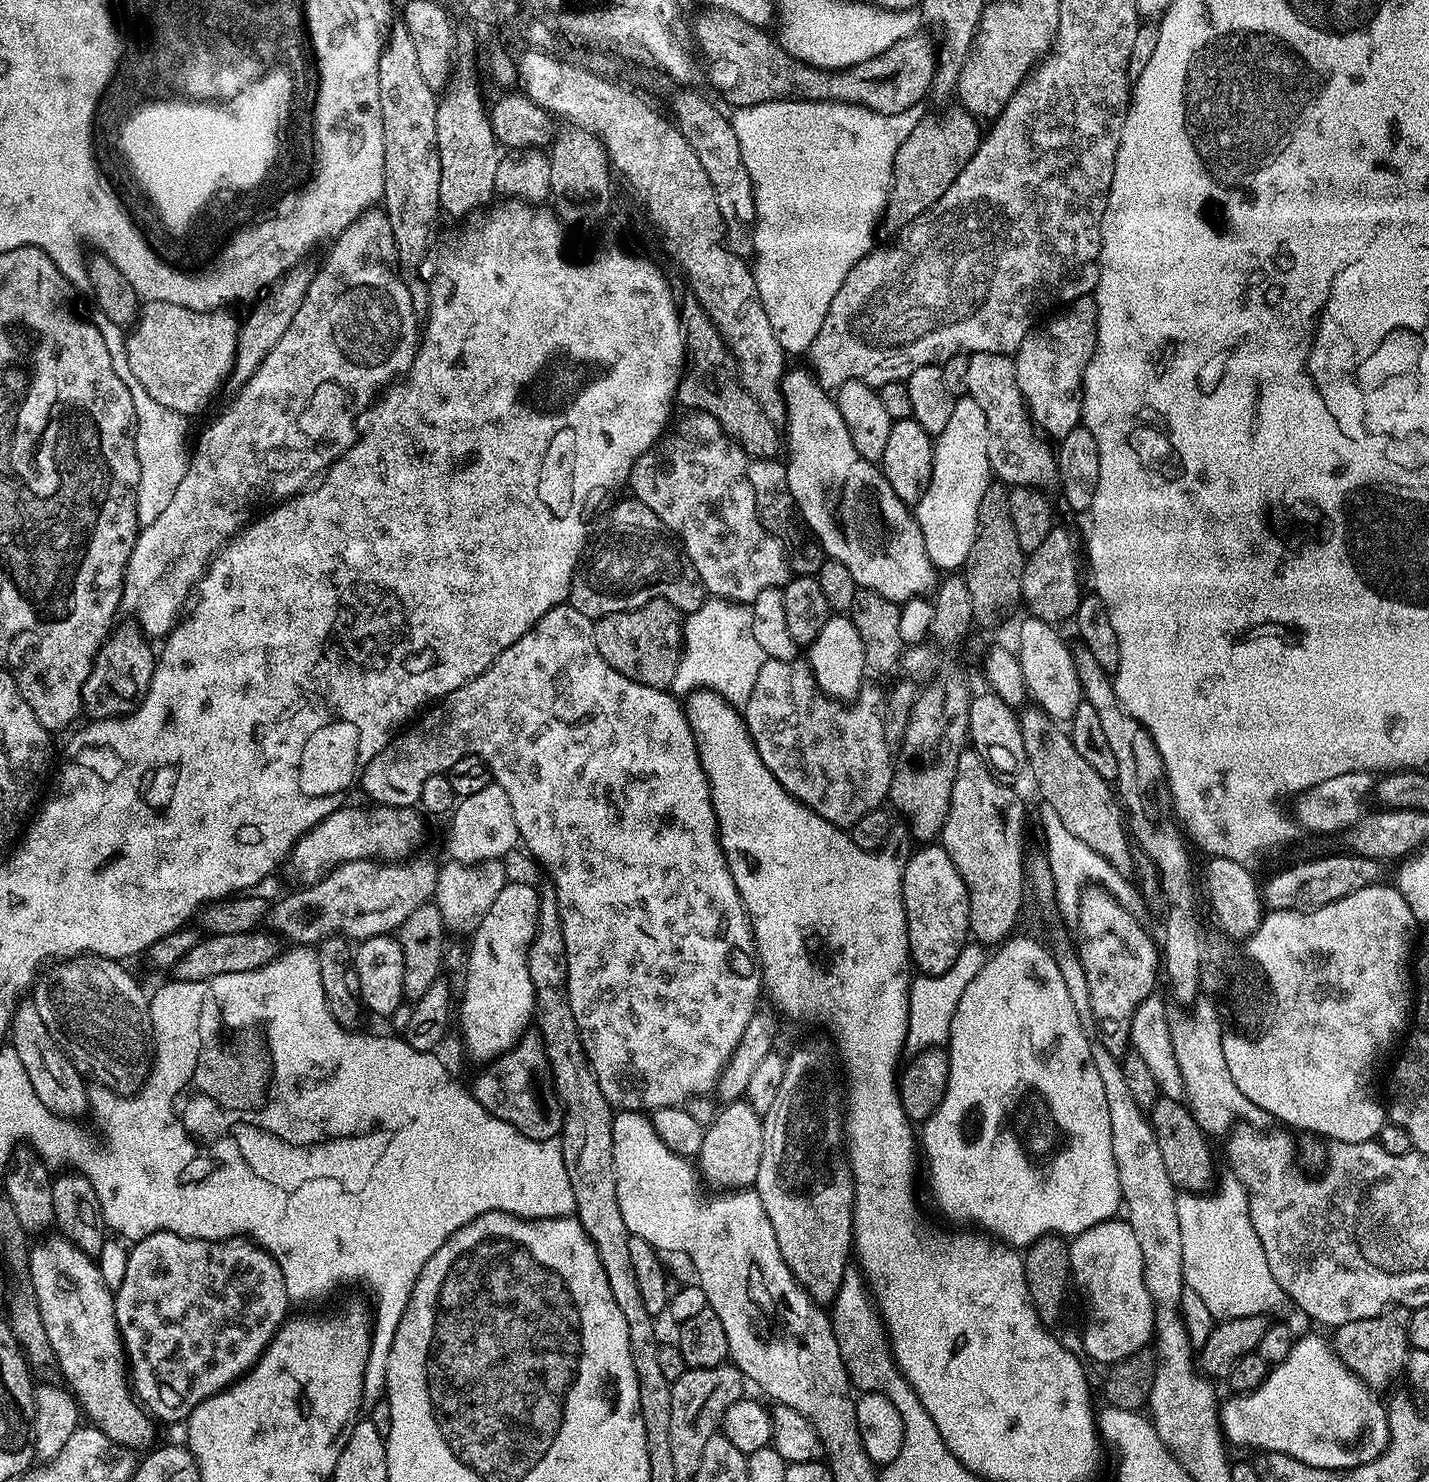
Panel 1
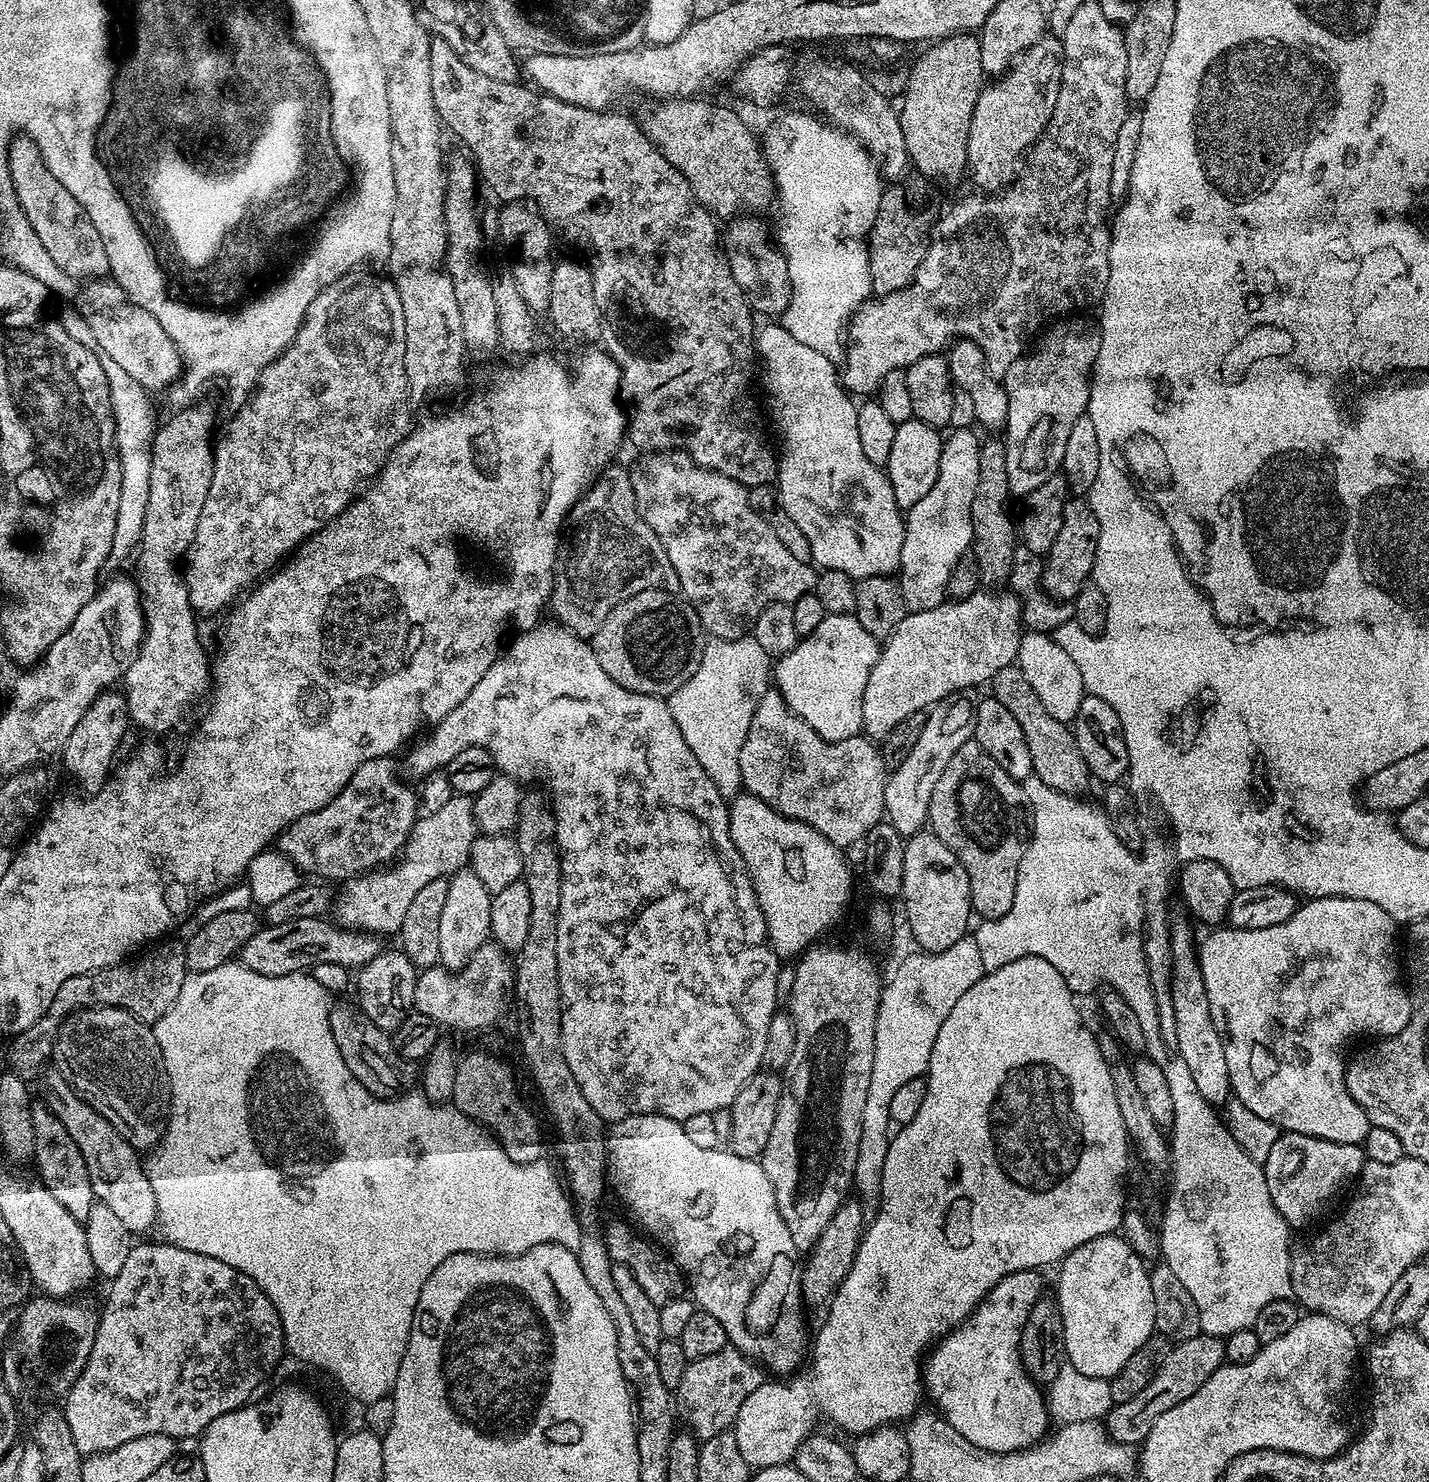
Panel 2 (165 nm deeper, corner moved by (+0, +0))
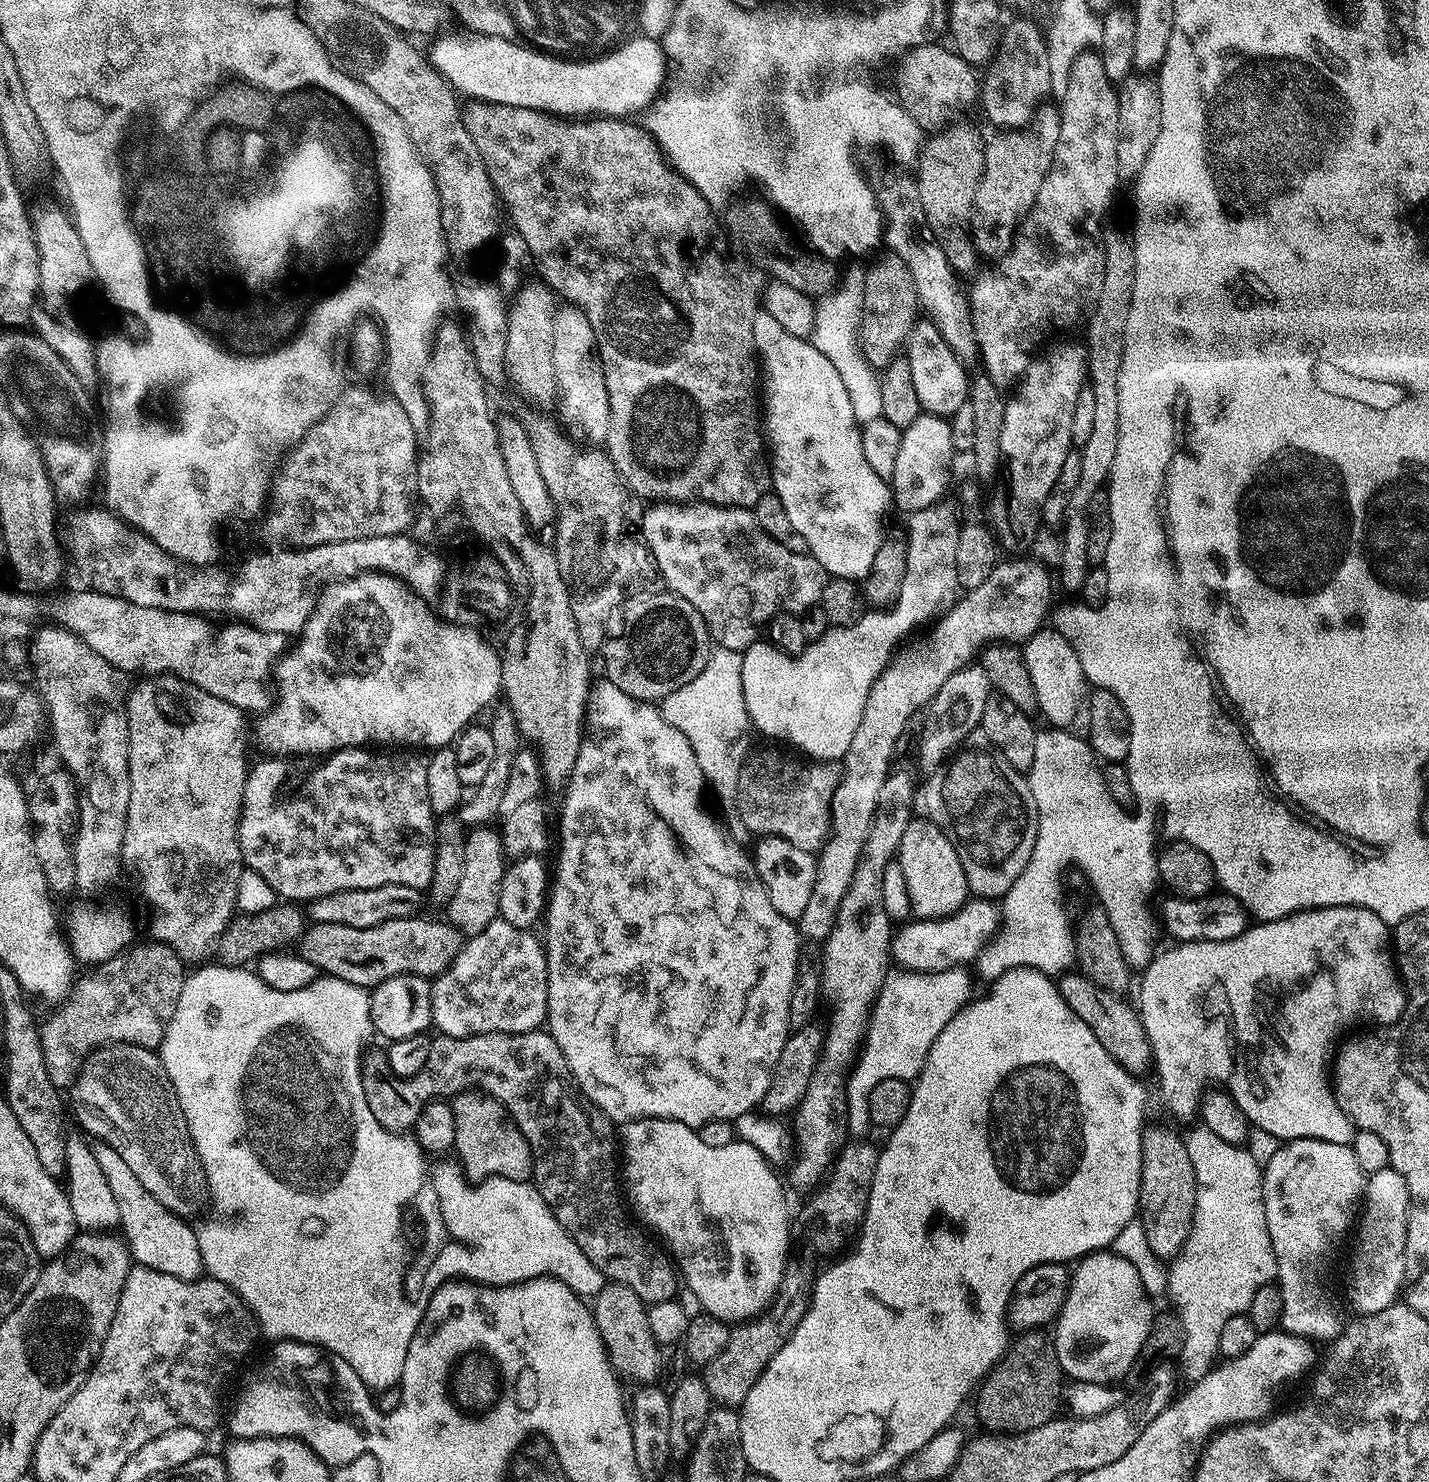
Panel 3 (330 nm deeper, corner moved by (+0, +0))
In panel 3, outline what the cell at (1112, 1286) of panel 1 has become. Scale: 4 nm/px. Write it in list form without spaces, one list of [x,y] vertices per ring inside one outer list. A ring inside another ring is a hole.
[[[1113,1250],[1092,1252],[1083,1257],[1075,1268],[1068,1282],[1066,1302],[1054,1321],[1054,1329],[1056,1328],[1054,1343],[1060,1371],[1072,1382],[1081,1380],[1095,1384],[1115,1385],[1127,1372],[1131,1373],[1135,1369],[1136,1360],[1146,1342],[1146,1334],[1150,1334],[1154,1315],[1153,1301],[1143,1288],[1138,1271],[1126,1258],[1120,1257]]]

